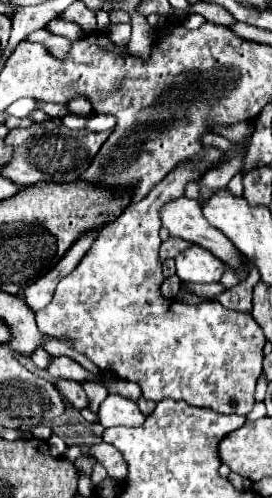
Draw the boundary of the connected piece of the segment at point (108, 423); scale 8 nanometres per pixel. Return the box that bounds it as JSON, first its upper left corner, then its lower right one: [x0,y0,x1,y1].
[99,395,145,427]

